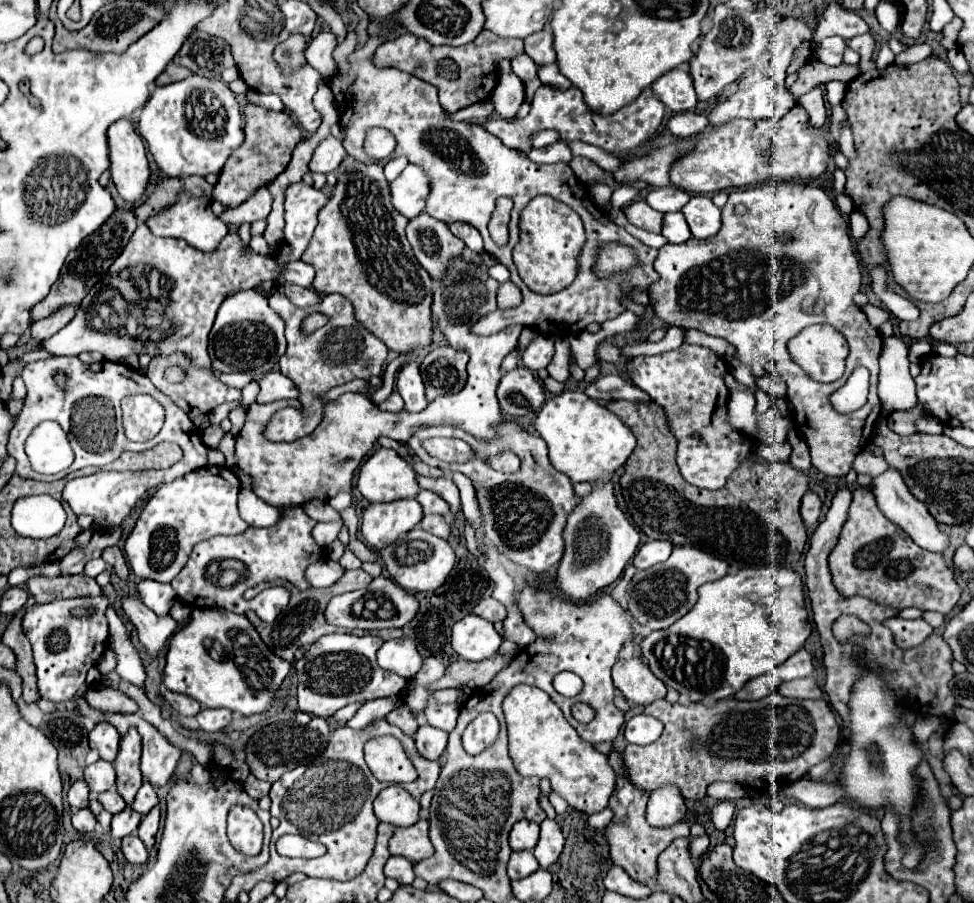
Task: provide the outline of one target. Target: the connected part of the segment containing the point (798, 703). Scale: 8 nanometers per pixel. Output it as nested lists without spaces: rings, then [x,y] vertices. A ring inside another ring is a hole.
[[[772,692],[770,696],[754,702],[740,702],[736,698],[726,698],[716,702],[714,706],[704,704],[670,704],[666,700],[656,700],[644,708],[644,714],[650,714],[664,724],[662,736],[648,744],[639,746],[628,744],[624,750],[624,764],[628,768],[630,780],[652,792],[664,782],[678,784],[686,800],[702,800],[706,796],[706,788],[712,782],[738,782],[742,786],[752,786],[756,780],[772,780],[782,786],[788,786],[808,774],[812,766],[826,760],[840,742],[840,726],[836,716],[826,700],[790,700]]]

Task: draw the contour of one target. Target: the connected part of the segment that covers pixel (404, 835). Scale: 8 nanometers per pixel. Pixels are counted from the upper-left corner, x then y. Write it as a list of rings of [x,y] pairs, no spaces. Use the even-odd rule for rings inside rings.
[[[418,820],[408,828],[396,828],[388,848],[392,856],[404,856],[412,862],[430,858],[434,854],[434,846],[428,838],[428,820]]]

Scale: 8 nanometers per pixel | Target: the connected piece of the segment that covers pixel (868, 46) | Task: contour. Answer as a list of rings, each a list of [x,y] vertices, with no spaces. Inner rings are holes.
[[[864,34],[864,36],[856,36],[852,40],[848,40],[848,46],[860,54],[860,72],[868,72],[874,70],[874,52],[876,52],[876,40],[872,38],[872,34]]]

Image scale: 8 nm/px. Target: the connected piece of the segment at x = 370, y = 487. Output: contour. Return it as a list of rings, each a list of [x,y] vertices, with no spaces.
[[[378,448],[358,472],[358,490],[370,502],[414,498],[420,492],[414,468],[394,450]]]

